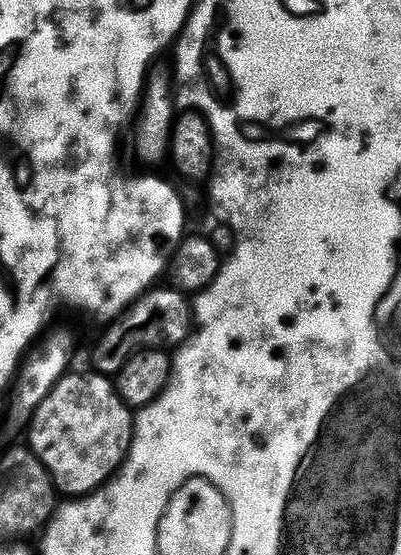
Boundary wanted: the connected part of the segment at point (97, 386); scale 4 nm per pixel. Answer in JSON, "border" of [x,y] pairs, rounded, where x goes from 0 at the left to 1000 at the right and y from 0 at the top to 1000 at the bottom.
{"border":[[[244,668],[224,670],[160,676],[72,760],[72,807],[122,849],[140,883],[167,899],[212,895],[287,858],[337,787],[329,732],[307,724],[289,688]]]}

